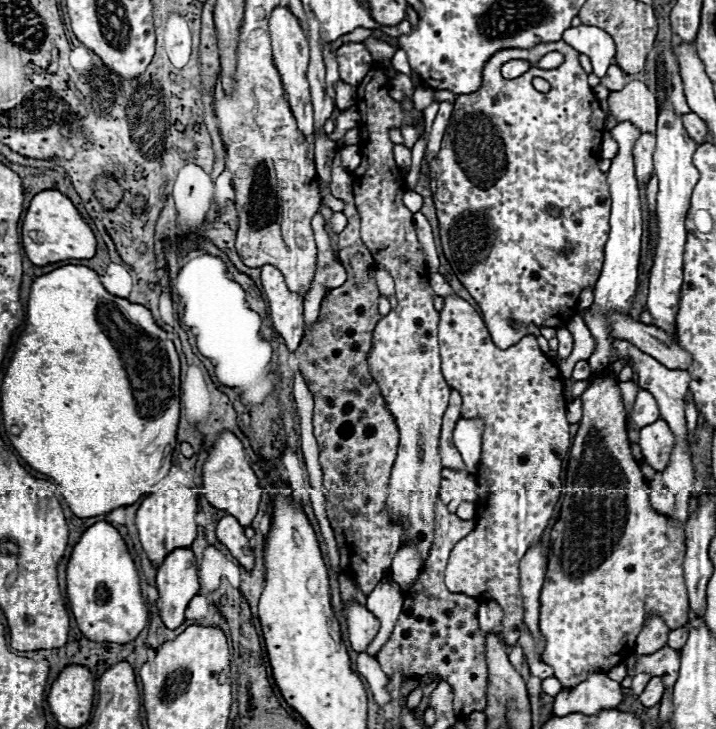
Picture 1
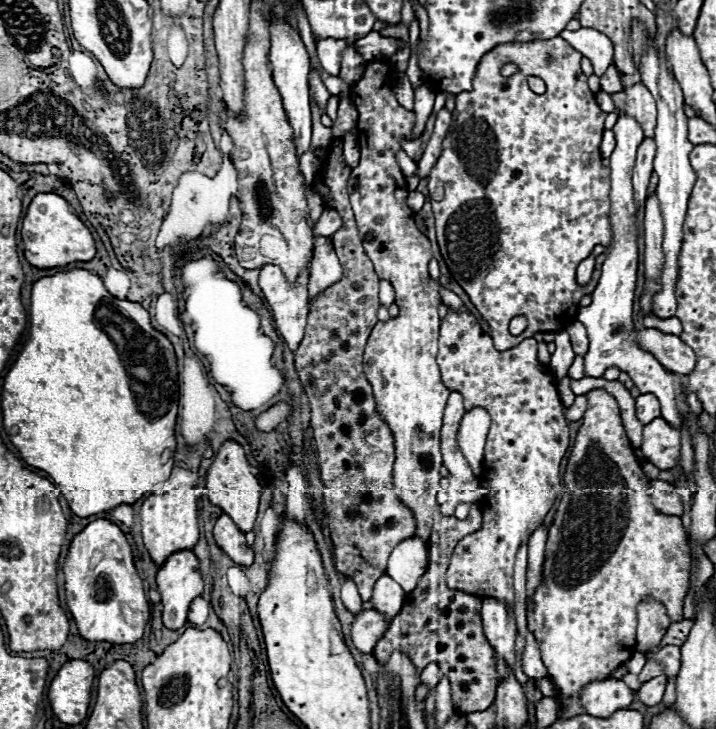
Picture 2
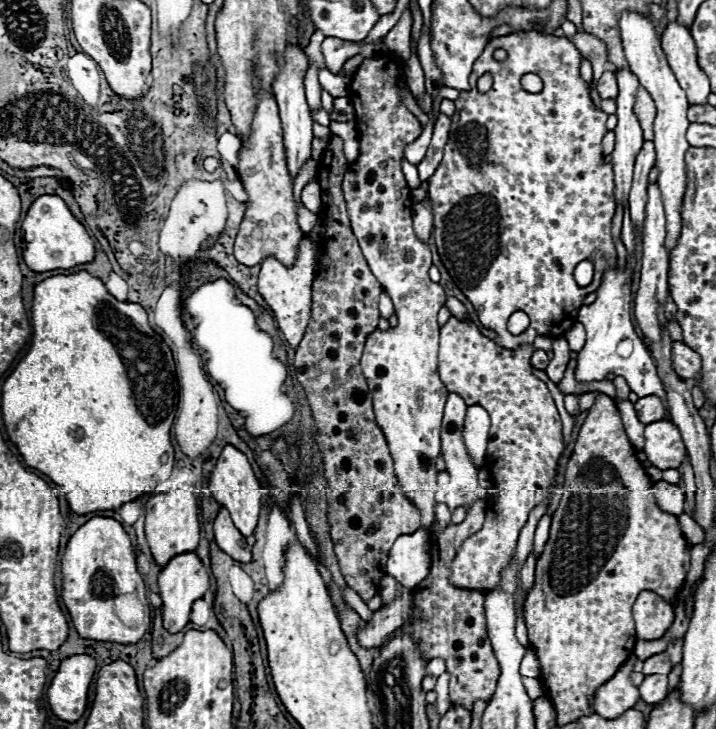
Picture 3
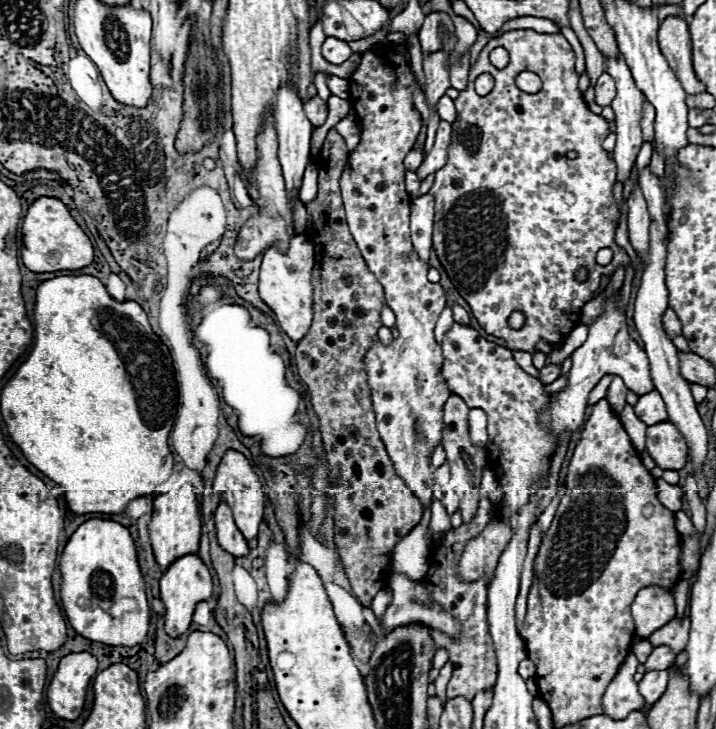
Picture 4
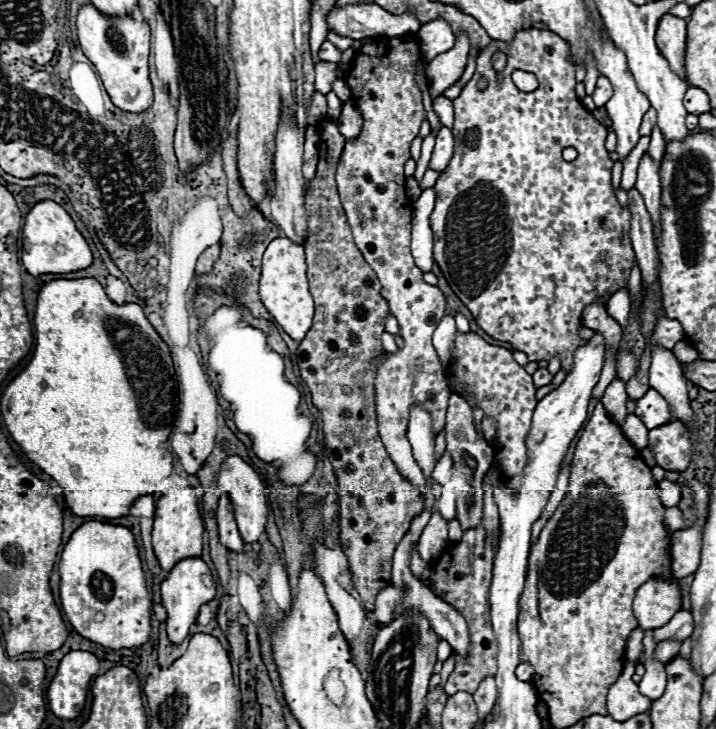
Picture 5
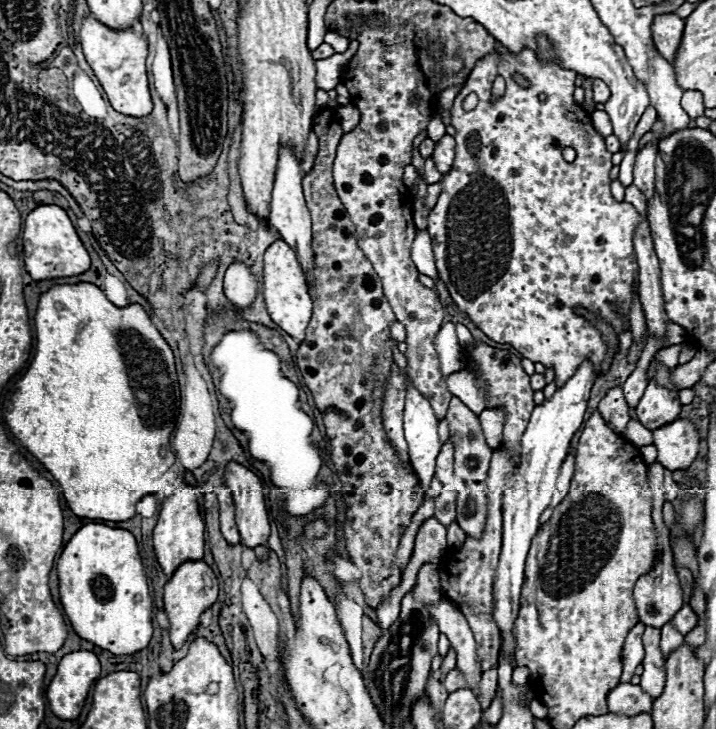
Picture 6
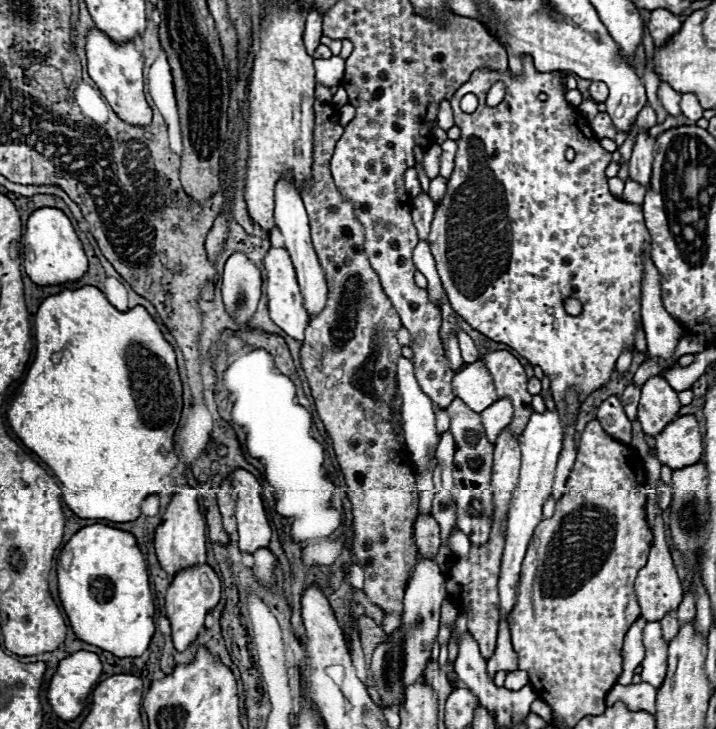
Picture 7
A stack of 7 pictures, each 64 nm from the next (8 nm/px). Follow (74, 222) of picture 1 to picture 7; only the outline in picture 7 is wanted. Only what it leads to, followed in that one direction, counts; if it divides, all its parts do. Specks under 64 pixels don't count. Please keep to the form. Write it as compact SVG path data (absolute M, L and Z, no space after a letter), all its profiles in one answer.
M38 208L32 212L24 234L24 272L34 284L56 286L80 280L88 270L88 258L68 216L58 208Z

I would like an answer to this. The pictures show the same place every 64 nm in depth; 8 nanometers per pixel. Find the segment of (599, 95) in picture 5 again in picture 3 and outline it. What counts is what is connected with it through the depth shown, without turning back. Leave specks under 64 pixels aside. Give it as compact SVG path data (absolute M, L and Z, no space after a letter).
M604 72L602 74L602 78L598 80L598 86L596 86L596 90L598 90L598 94L600 94L600 98L602 100L606 100L606 98L616 98L618 96L618 84L616 84L616 76L614 76L614 72Z

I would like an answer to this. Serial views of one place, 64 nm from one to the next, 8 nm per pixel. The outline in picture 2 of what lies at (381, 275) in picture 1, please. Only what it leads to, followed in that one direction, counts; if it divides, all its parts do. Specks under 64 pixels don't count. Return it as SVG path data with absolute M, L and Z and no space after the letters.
M386 280L380 282L380 304L386 308L390 308L394 304L394 290L392 290L390 282L386 282Z

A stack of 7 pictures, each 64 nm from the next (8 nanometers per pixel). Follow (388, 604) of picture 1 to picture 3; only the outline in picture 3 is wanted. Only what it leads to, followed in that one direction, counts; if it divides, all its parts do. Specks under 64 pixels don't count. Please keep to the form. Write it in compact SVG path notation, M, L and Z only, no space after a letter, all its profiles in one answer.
M384 576L378 588L378 594L382 596L384 604L390 604L396 598L396 580L392 576Z

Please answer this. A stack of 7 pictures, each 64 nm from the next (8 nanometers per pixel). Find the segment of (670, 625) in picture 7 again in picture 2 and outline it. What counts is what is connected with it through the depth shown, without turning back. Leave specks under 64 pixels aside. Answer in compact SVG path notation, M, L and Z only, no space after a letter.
M646 662L644 670L638 674L638 678L640 678L640 682L646 682L646 680L650 680L650 678L662 674L662 672L664 672L662 664L658 664L658 662Z

